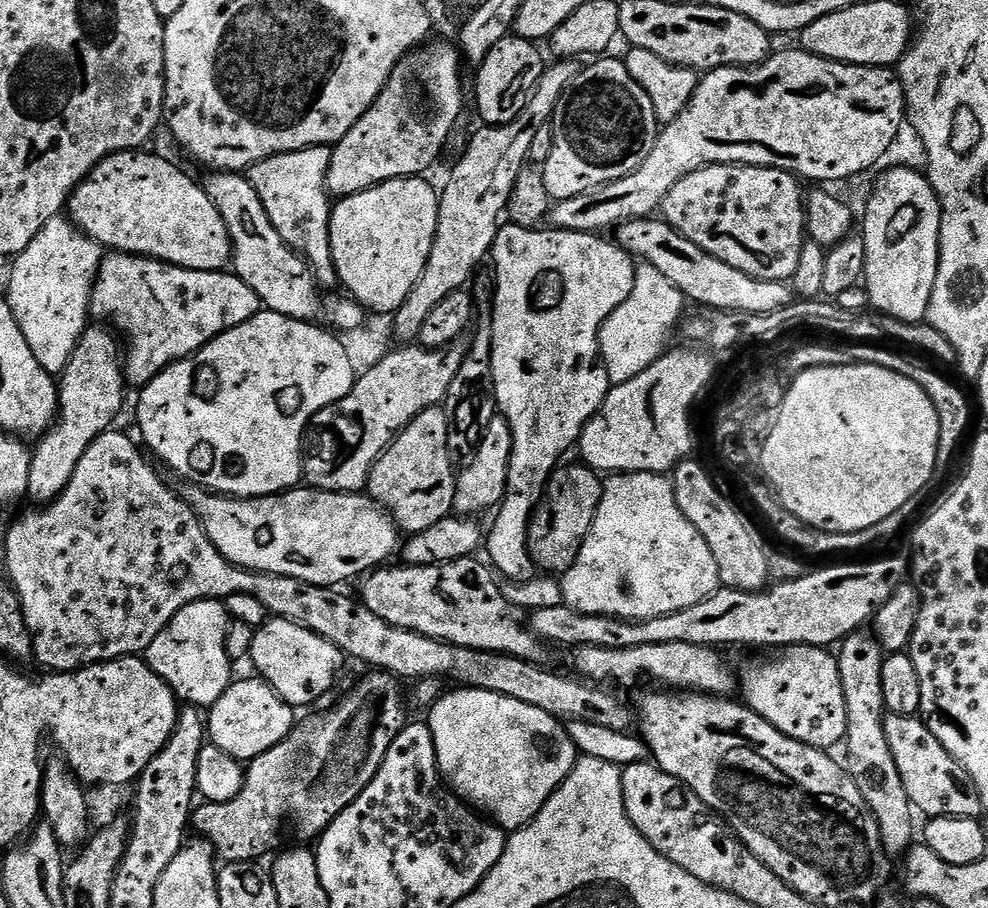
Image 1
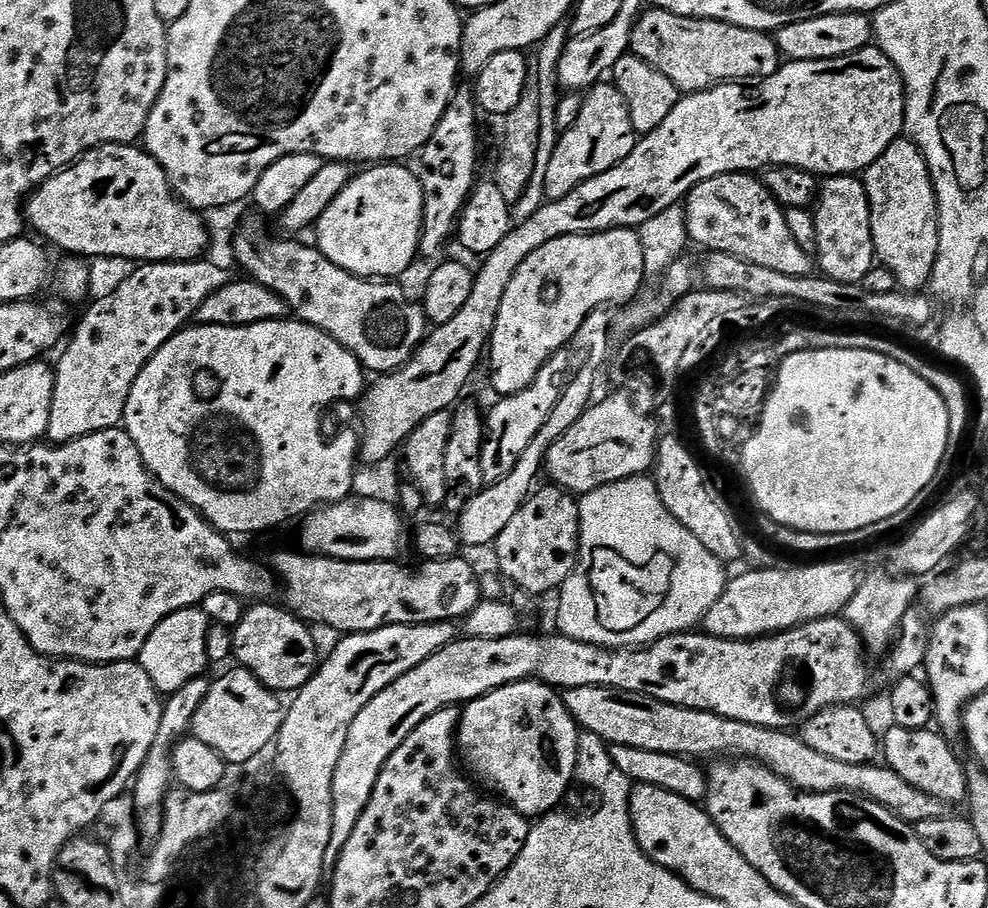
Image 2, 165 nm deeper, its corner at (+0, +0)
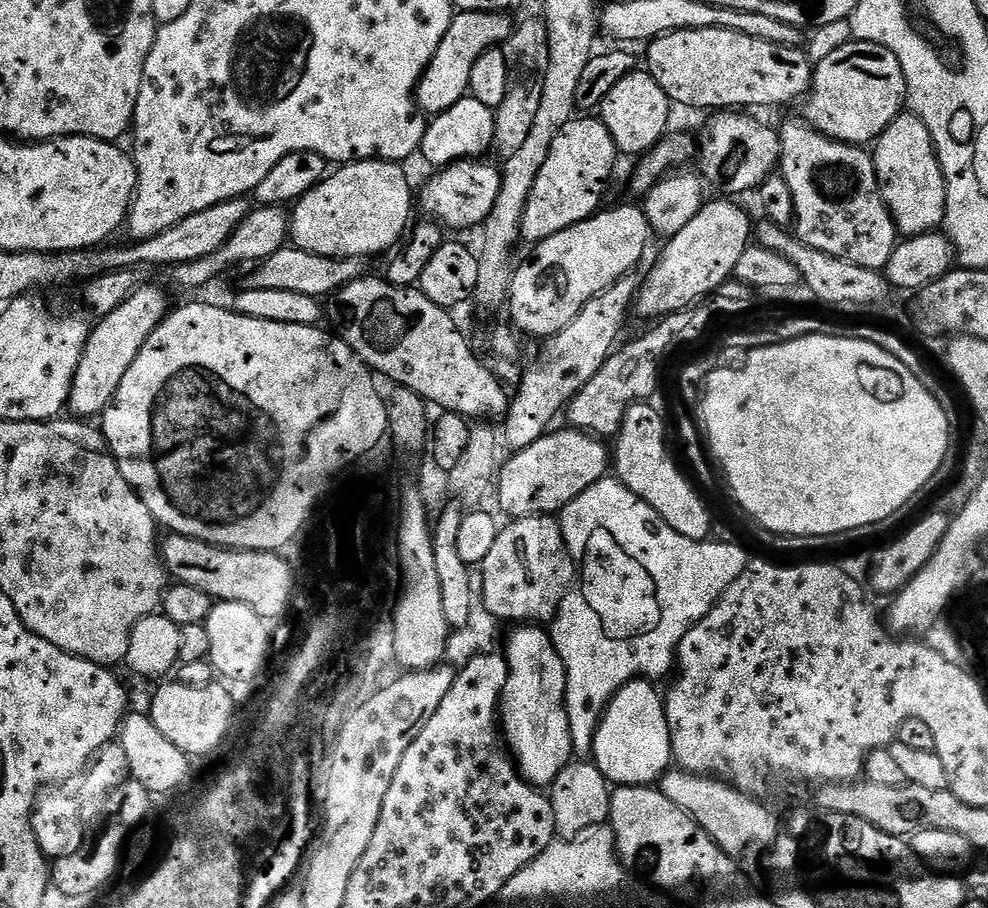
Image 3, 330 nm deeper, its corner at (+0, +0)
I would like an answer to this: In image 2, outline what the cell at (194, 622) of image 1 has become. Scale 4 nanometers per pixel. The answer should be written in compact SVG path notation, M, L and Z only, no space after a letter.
M203 607L183 608L158 622L154 626L154 634L146 638L146 646L142 646L138 662L150 674L154 686L162 694L177 692L190 678L198 678L205 675L210 668L208 650L208 629L210 621L204 613Z

